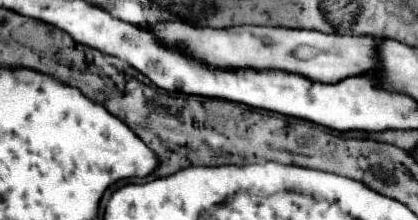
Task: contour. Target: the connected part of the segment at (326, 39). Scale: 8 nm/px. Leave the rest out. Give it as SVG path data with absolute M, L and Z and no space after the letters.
M156 24L148 26L166 44L186 46L194 58L210 62L220 68L280 68L286 72L302 74L316 82L338 82L342 78L364 74L380 66L378 36L356 34L324 34L318 30L290 30L290 28L266 28L266 26L234 26L224 30L194 28L190 24Z

